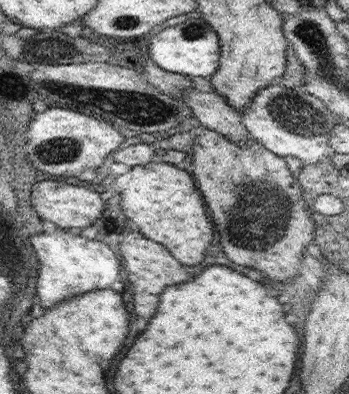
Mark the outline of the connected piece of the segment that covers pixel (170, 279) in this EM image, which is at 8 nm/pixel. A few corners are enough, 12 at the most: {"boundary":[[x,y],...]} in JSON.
{"boundary":[[140,232],[119,244],[134,286],[134,322],[118,364],[156,312],[162,290],[186,282],[182,264]]}

